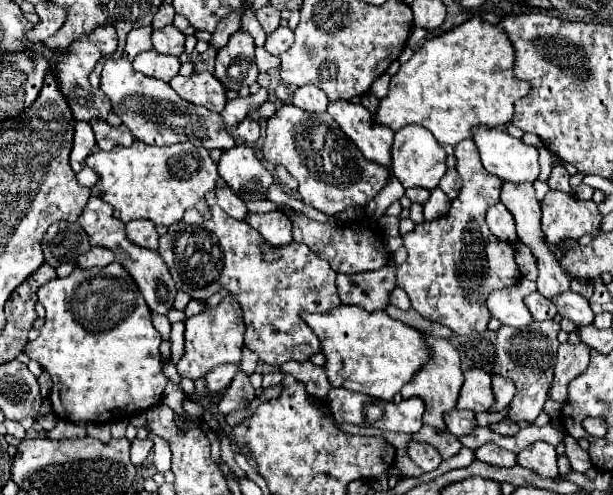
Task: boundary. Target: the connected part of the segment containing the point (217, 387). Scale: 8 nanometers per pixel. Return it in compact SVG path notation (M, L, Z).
M226 363L226 365L218 365L214 371L210 371L204 379L206 379L206 389L208 393L220 393L224 389L228 389L228 385L232 383L234 375L240 371L238 363Z

